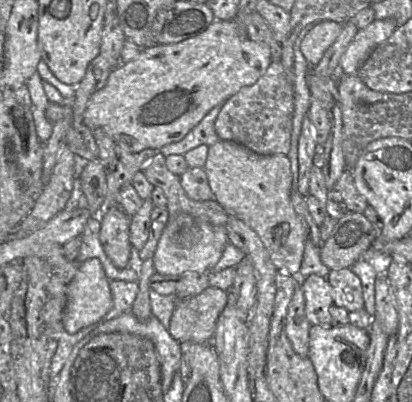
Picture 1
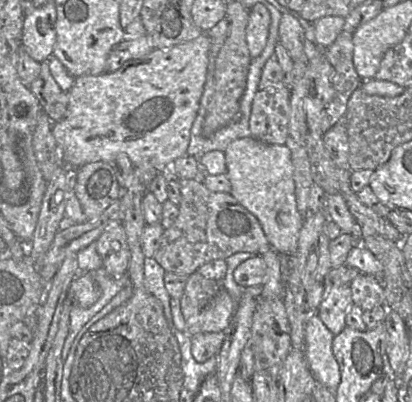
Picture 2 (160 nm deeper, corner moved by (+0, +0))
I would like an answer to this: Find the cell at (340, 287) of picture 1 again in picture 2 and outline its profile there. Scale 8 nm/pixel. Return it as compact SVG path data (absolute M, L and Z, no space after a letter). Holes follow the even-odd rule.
M360 274L349 284L353 304L363 311L372 310L379 306L386 306L383 285L374 277Z

